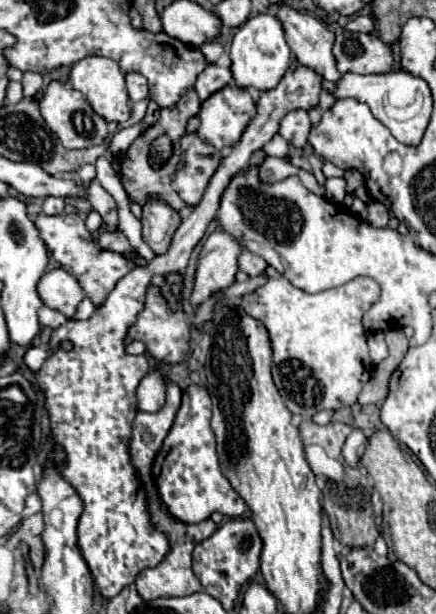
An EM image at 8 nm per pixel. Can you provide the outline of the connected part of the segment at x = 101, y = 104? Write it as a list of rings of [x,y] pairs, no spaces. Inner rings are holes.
[[[85,57],[75,63],[69,75],[73,87],[85,95],[91,103],[93,111],[101,115],[107,123],[125,123],[131,117],[131,99],[125,87],[125,73],[121,73],[119,65],[107,57]]]

